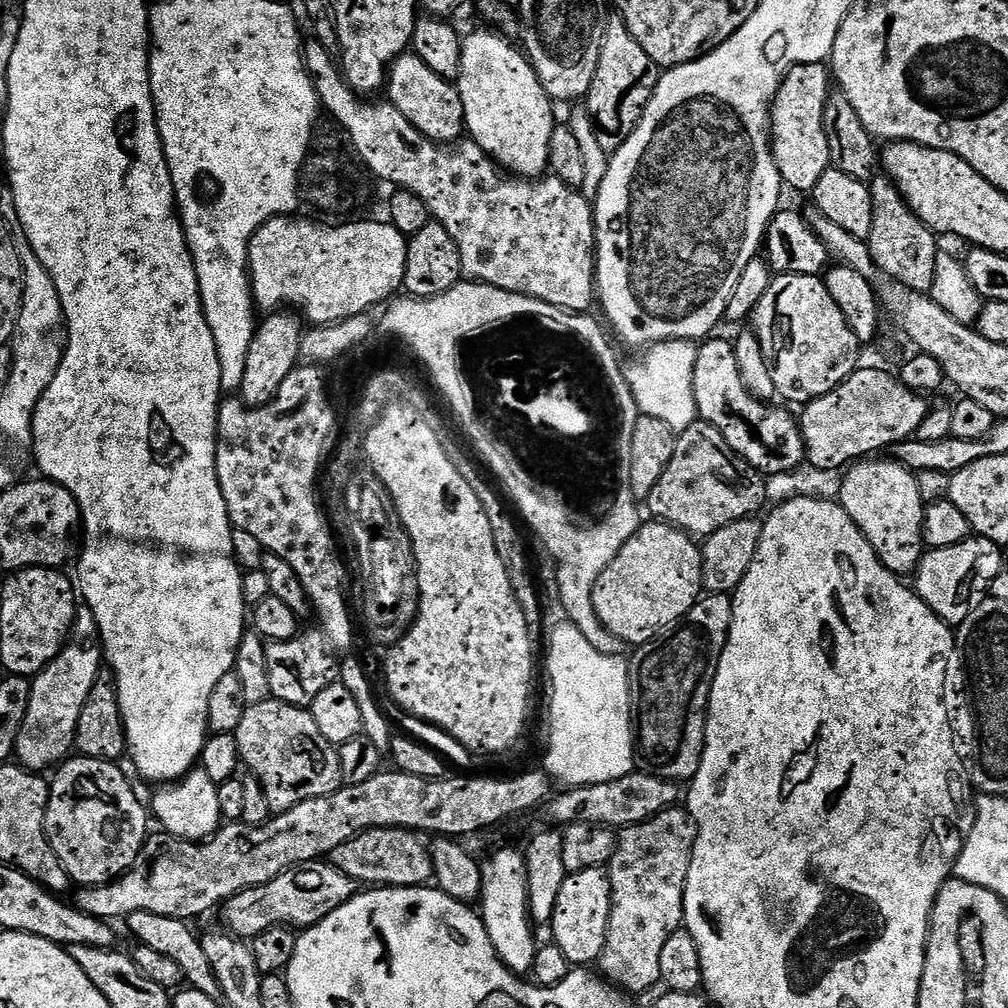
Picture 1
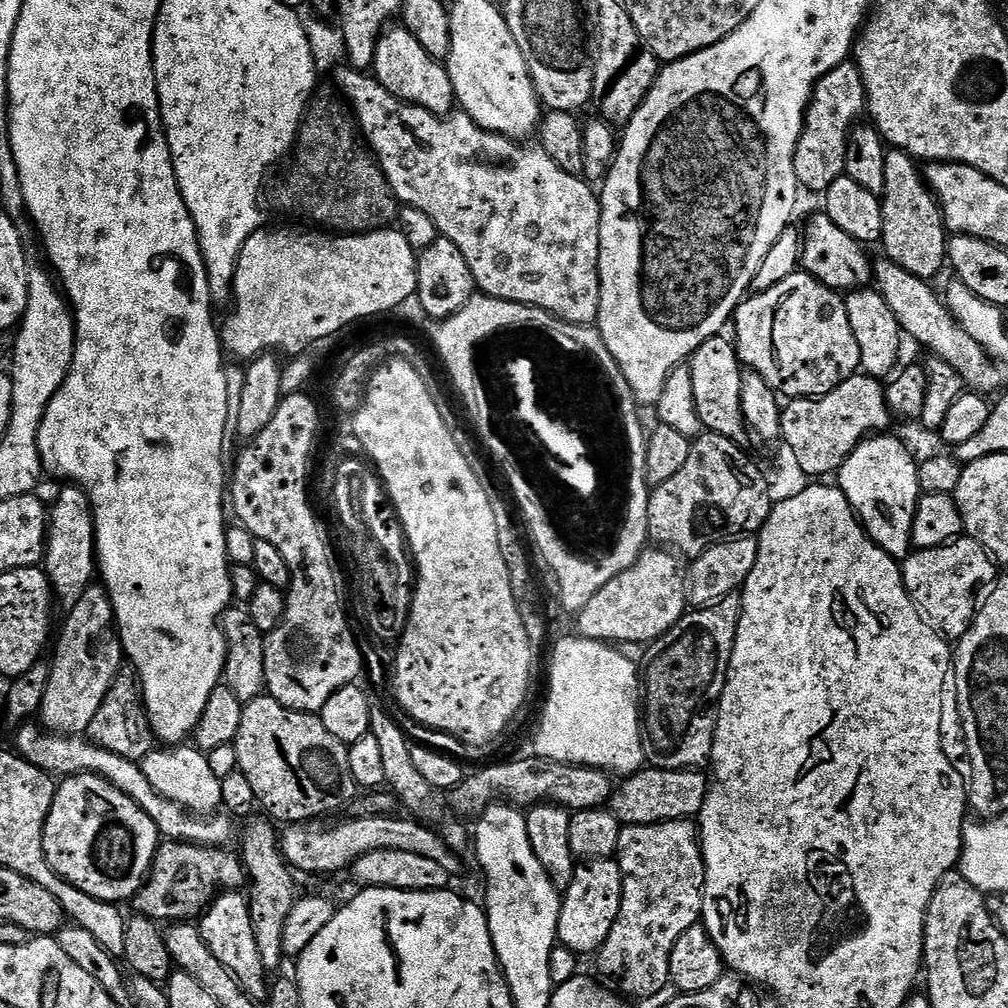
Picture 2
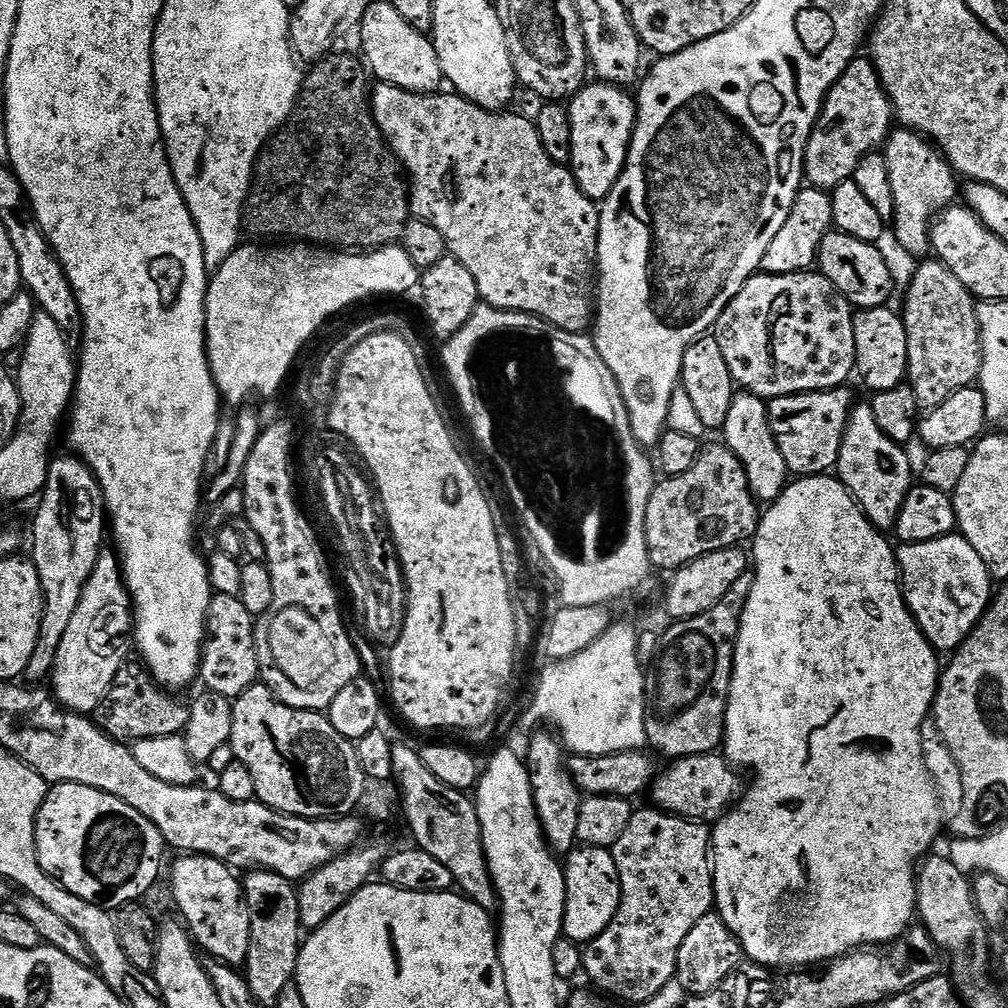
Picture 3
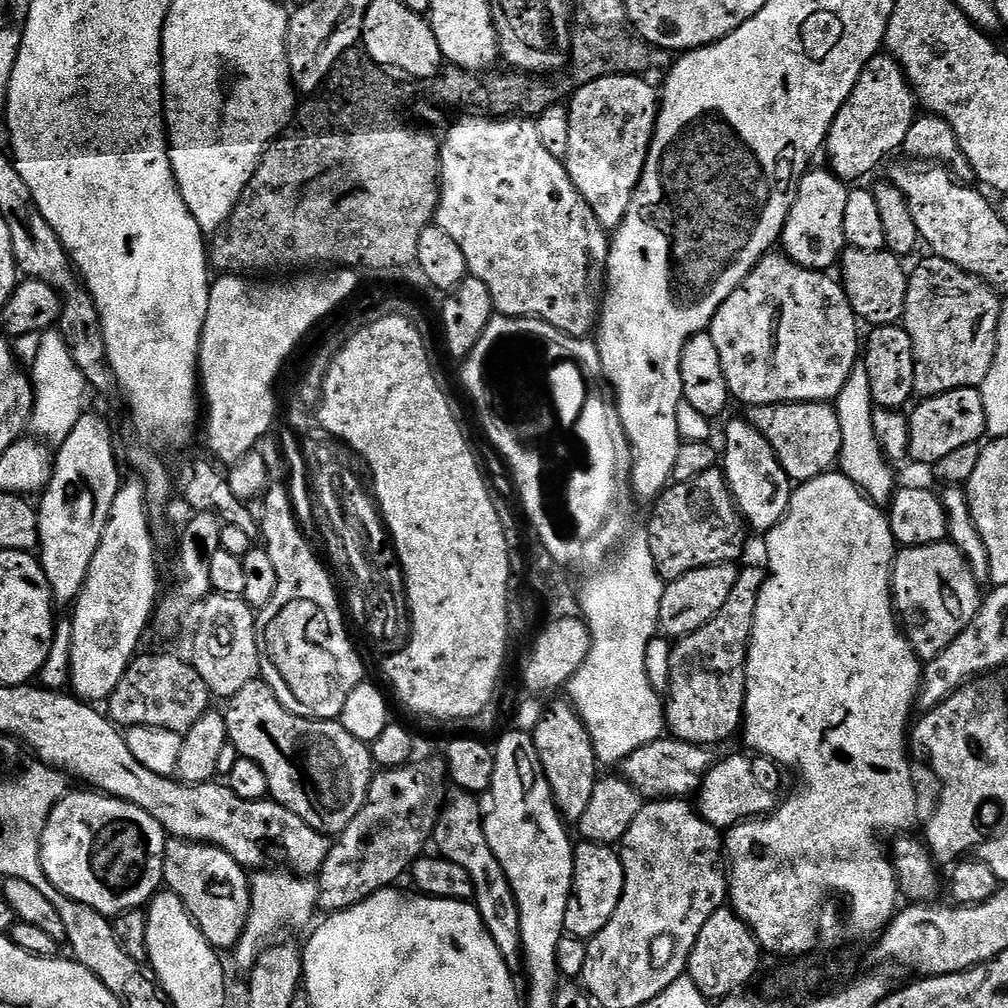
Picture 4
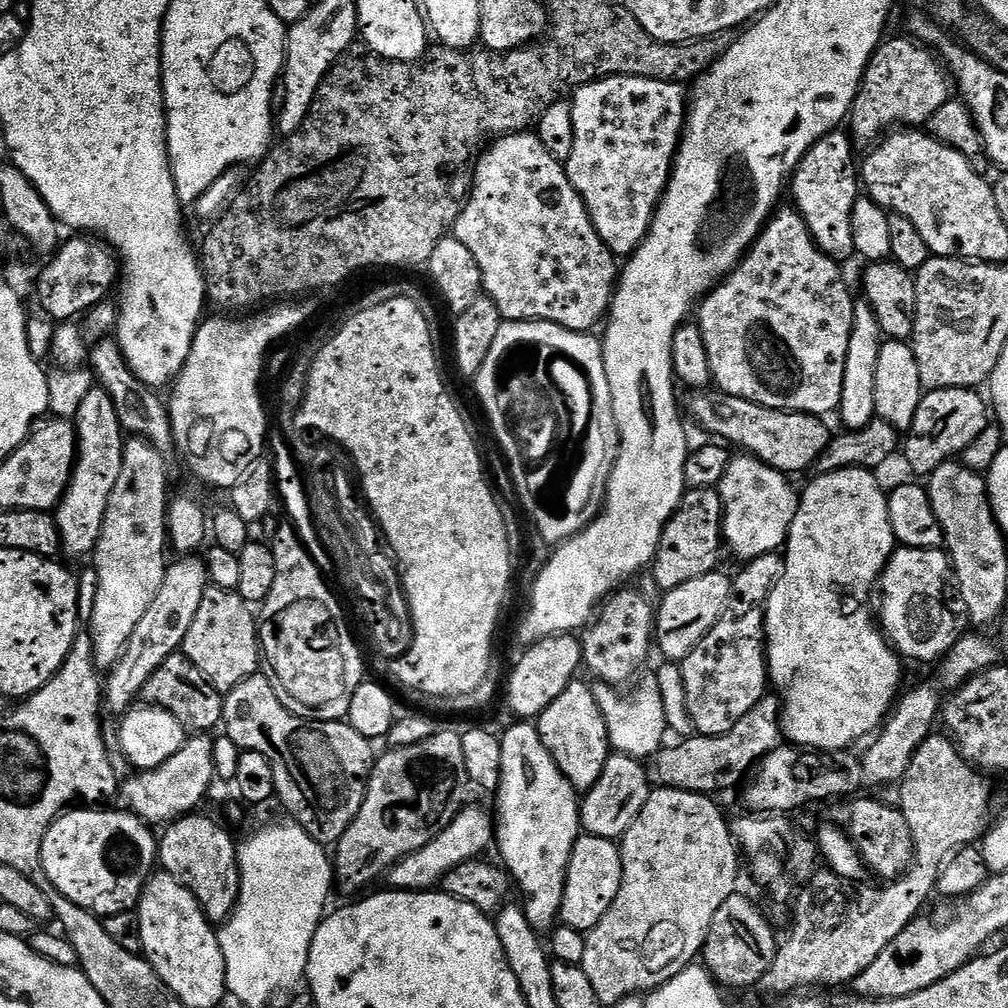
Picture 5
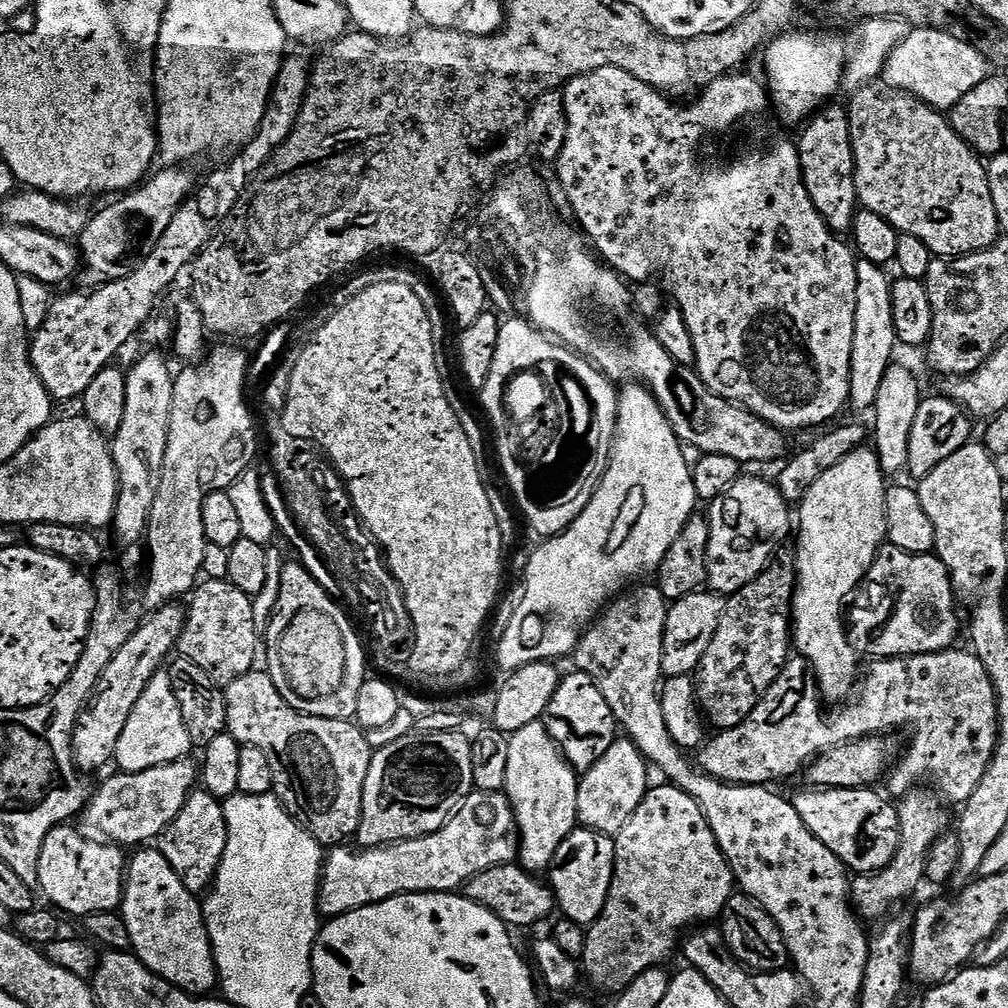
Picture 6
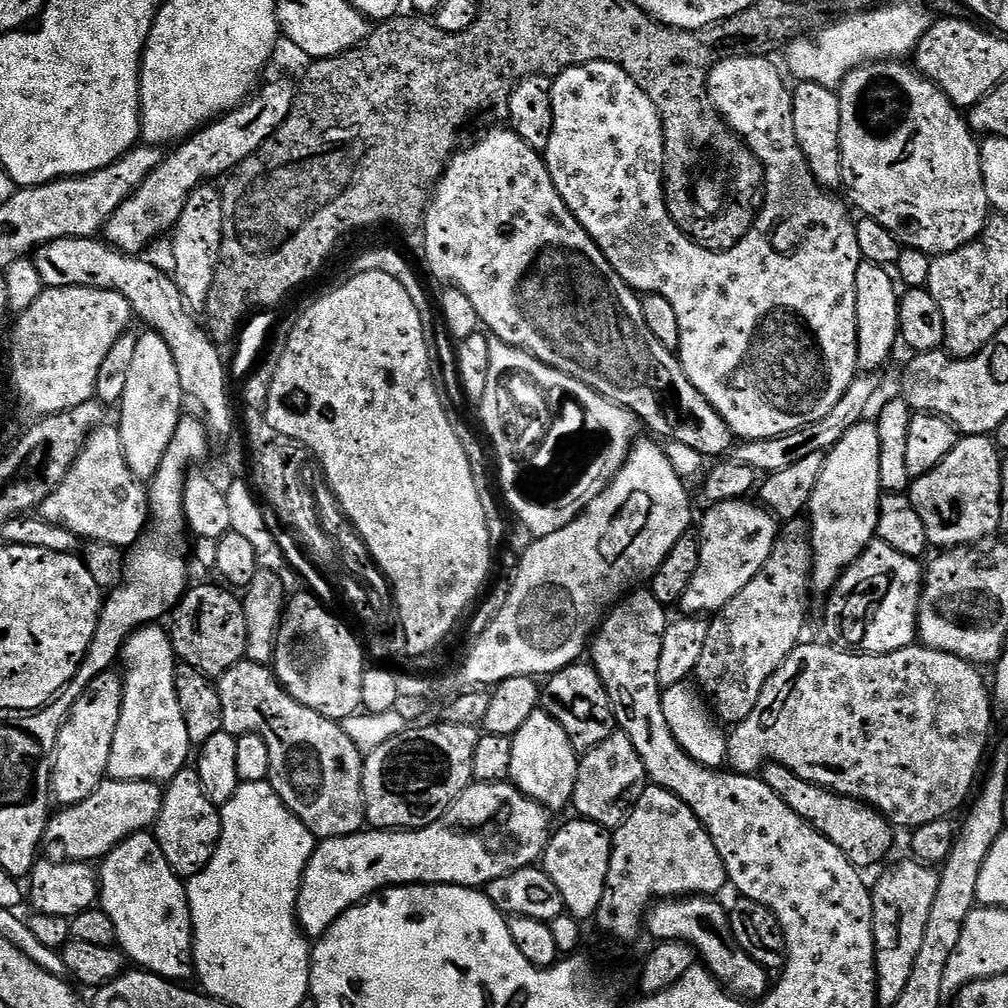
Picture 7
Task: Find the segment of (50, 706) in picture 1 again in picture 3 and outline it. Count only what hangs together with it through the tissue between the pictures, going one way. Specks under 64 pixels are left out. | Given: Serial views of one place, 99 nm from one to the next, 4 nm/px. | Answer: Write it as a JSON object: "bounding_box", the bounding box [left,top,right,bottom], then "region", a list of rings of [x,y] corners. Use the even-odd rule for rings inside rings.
{"bounding_box":[51,551,134,713],"region":[[[101,551],[94,574],[90,574],[90,582],[86,582],[86,590],[82,590],[82,602],[78,602],[78,610],[74,610],[74,618],[70,618],[70,627],[62,638],[62,646],[58,646],[56,664],[52,667],[51,691],[69,712],[95,713],[118,670],[130,660],[128,644],[130,648],[134,640],[132,596],[117,553],[108,551]]]}

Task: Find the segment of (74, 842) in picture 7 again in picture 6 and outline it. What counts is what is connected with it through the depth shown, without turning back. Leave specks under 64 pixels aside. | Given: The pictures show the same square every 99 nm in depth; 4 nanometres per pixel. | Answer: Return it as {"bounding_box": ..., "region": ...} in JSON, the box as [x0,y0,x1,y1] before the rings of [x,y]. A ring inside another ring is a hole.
{"bounding_box":[82,758,198,846],"region":[[[185,758],[141,772],[117,771],[115,775],[93,791],[82,813],[83,827],[105,842],[144,846],[161,836],[192,795],[198,784],[198,764]]]}

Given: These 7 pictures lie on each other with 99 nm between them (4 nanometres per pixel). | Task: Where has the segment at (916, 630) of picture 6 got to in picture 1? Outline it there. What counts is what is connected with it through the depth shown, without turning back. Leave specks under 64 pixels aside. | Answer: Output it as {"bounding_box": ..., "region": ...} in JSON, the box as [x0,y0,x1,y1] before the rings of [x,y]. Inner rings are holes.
{"bounding_box":[914,535,1005,626],"region":[[[973,535],[958,542],[958,546],[933,548],[925,551],[914,573],[914,591],[934,614],[949,626],[959,626],[988,595],[992,583],[1005,567],[1001,545]],[[1004,564],[1004,565],[1003,565]]]}

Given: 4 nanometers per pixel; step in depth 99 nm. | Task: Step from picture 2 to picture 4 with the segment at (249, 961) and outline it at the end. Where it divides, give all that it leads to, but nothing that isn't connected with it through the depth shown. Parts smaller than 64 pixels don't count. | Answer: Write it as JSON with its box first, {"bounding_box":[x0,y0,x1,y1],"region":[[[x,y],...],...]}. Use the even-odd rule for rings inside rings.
{"bounding_box":[164,839,252,950],"region":[[[169,839],[164,845],[164,884],[167,891],[173,892],[186,906],[194,922],[202,930],[204,937],[217,950],[235,949],[242,938],[244,927],[252,913],[252,890],[249,873],[226,850],[214,847],[213,844],[197,844],[195,840]]]}

